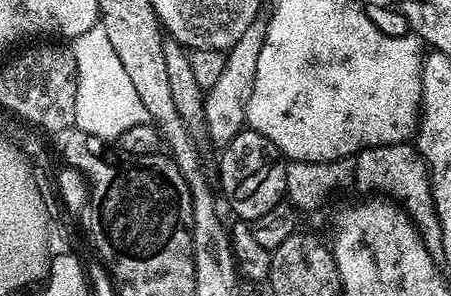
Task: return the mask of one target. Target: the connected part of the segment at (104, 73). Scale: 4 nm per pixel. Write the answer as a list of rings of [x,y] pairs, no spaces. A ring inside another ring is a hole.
[[[94,24],[71,43],[72,55],[76,58],[76,108],[78,111],[78,130],[101,140],[119,139],[127,129],[148,122],[150,115],[144,101],[138,96],[134,83],[126,74],[110,36],[106,36],[103,24]]]

